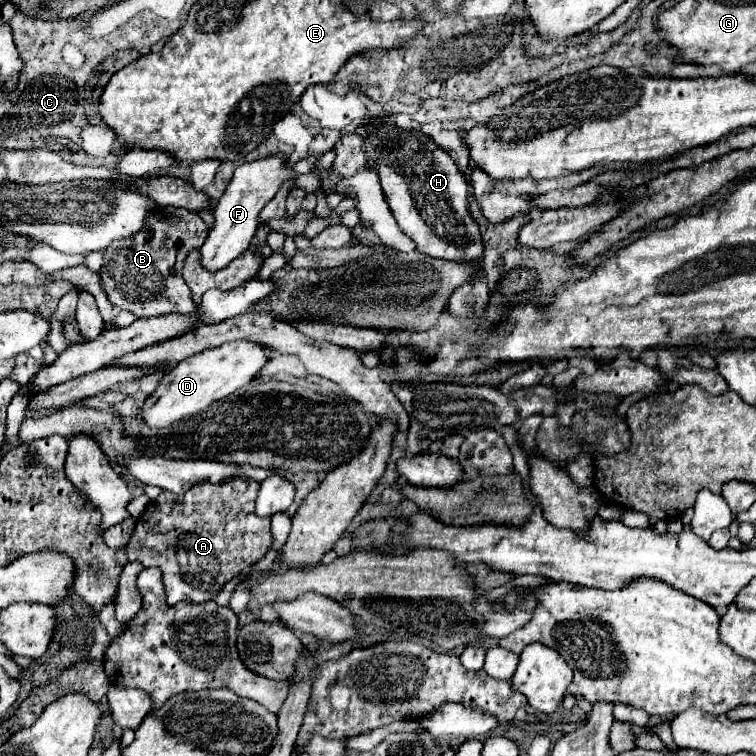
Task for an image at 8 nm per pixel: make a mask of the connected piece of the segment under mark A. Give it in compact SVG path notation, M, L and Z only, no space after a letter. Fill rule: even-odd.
M241 475L225 479L221 483L203 481L199 485L193 485L193 489L189 489L185 495L163 491L145 507L135 525L135 531L127 545L129 561L137 559L145 567L159 567L163 571L163 585L169 605L191 599L213 599L227 581L237 577L243 569L261 561L273 545L271 517L259 517L255 513L255 497L257 481Z

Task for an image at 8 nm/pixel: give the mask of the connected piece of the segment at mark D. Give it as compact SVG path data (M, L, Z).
M235 341L225 343L215 349L205 349L203 353L181 361L171 371L163 375L155 393L145 399L141 409L141 419L151 429L171 427L183 419L189 419L201 411L205 411L211 403L225 399L227 395L235 393L237 389L245 387L259 369L267 363L267 353L259 343L251 341Z

